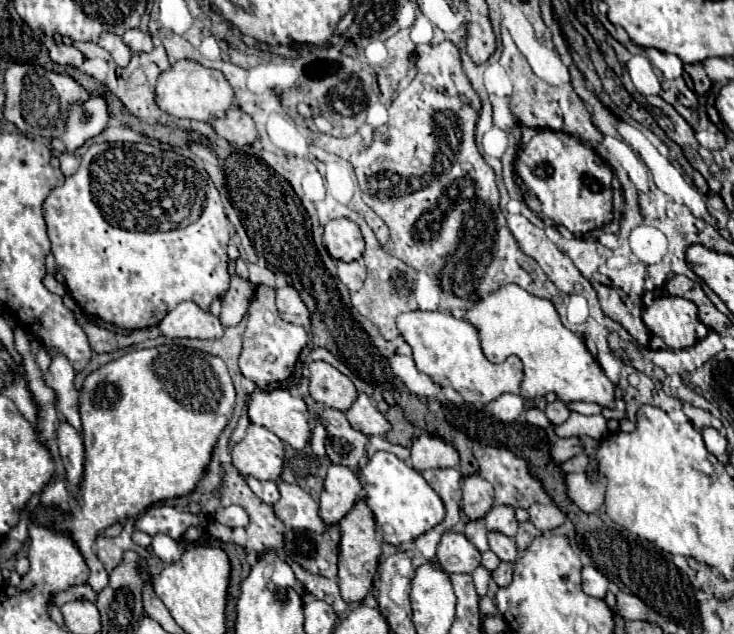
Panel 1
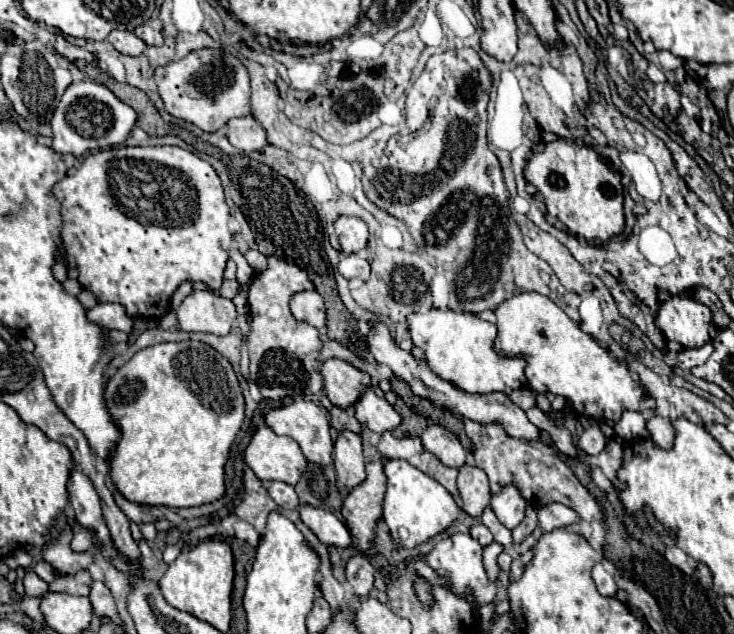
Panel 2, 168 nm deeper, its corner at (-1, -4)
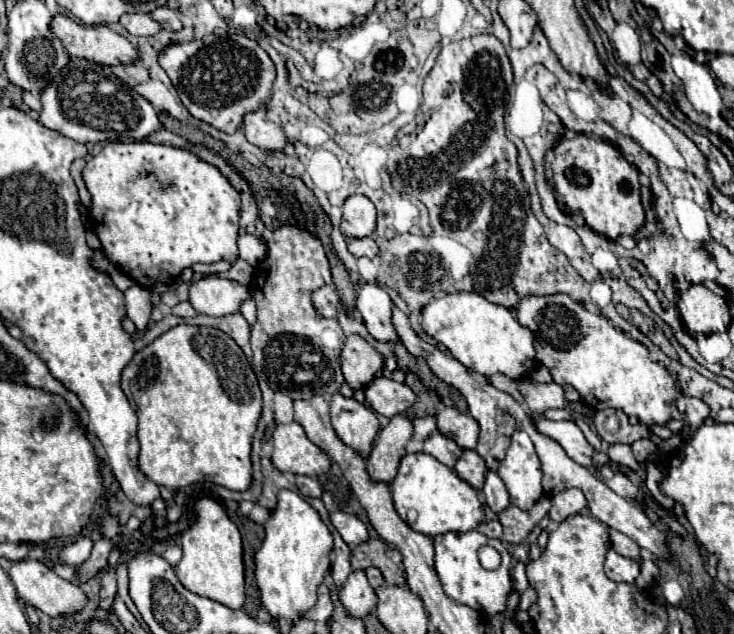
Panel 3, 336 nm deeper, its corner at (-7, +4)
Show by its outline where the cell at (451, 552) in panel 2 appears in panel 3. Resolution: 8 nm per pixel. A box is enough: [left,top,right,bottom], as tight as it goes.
[435,531,513,617]

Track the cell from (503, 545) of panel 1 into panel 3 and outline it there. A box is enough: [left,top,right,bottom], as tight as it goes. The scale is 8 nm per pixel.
[481,471,509,515]

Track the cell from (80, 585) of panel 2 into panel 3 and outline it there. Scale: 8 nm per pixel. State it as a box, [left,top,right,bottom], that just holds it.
[79,539,113,581]

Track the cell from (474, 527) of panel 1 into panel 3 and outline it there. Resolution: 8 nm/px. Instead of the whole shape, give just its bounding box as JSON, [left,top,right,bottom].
[477,521,503,539]

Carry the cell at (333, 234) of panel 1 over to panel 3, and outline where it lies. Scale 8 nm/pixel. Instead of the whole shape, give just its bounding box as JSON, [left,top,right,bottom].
[341,195,377,237]

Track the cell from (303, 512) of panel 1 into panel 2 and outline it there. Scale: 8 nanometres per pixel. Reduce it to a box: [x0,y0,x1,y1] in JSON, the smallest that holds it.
[299,505,351,547]

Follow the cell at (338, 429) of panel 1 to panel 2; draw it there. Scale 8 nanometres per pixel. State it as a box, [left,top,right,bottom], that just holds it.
[329,407,361,435]

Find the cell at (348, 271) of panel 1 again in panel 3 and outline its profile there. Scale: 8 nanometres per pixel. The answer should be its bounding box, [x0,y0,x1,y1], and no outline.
[349,237,379,259]

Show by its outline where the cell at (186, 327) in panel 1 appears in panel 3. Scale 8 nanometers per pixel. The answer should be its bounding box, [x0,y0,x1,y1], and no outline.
[189,277,251,317]

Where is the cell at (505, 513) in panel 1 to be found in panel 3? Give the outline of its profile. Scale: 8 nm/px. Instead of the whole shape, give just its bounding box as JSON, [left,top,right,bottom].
[497,429,543,511]

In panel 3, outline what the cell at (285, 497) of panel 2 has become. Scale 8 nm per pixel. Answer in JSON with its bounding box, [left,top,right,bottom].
[297,477,321,497]

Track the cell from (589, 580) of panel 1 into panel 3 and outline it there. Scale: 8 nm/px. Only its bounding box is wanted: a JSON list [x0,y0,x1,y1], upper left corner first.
[605,549,639,583]

